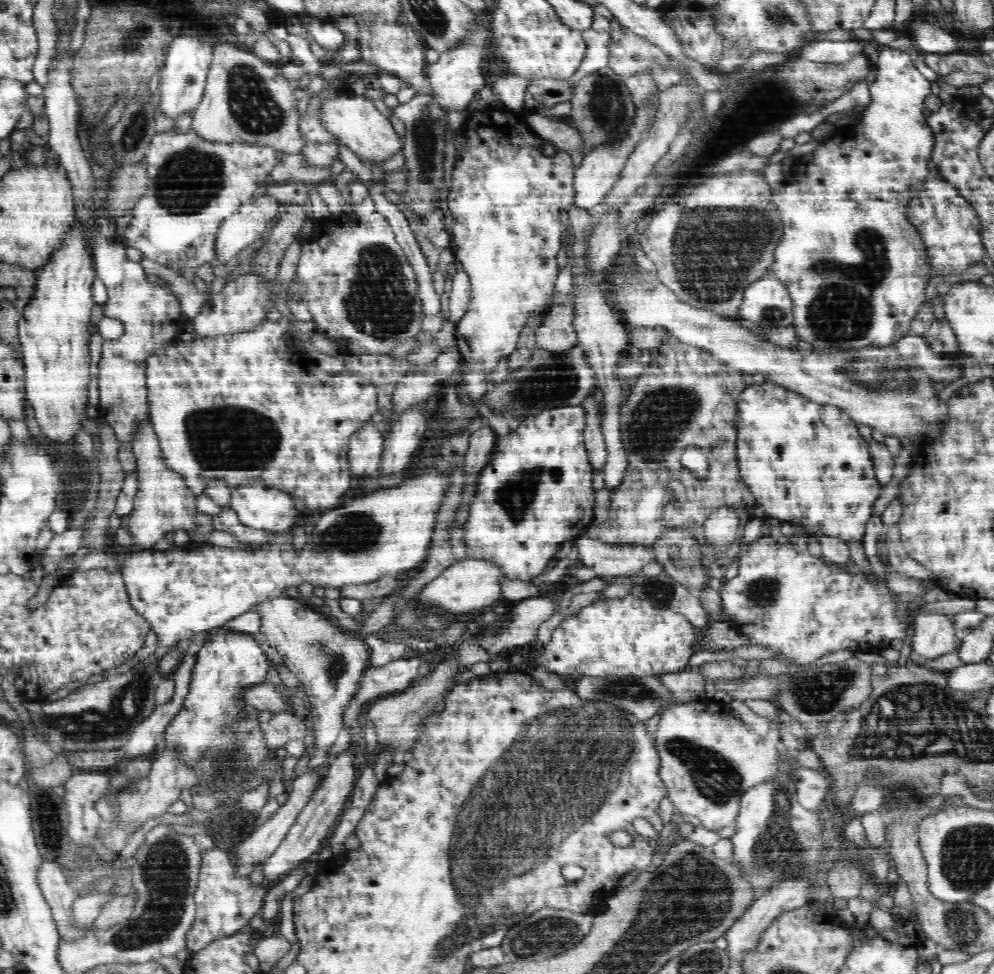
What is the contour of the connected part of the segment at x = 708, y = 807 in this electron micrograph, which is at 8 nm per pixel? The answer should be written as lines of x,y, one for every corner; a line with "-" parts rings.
674,698
659,708
658,716
659,775
676,811
696,816
706,830
718,831
733,825
743,793
774,776
774,748
780,736
774,730
763,737
754,733
749,725
734,716
729,704
714,698
690,702
676,702

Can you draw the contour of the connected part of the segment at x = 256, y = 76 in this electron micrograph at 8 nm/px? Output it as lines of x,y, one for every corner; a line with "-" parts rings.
220,42
213,48
213,61
208,72
206,88
202,100
193,112
191,130
198,134
206,143
244,143
274,148
276,151
292,155
299,153
307,146
302,131
298,130
300,117
297,101
298,91
294,91
290,83
277,68
279,65
264,61
256,56
252,50
241,46
236,48
232,44

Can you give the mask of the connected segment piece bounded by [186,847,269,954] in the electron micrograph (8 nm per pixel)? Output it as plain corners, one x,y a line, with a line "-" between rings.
211,847
202,853
201,857
198,886
194,893
196,920
186,934
186,946
192,954
204,950
204,946
208,946
218,938
230,936
249,926
248,922
262,910
264,898
269,890
264,883
253,884
249,876
234,875
230,856
219,847

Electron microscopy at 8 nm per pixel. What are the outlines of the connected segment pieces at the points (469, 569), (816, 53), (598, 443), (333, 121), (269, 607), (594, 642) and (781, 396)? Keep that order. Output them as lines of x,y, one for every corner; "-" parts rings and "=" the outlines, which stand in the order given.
468,557
461,562
442,570
437,578
430,580
430,583
423,585
421,593
412,602
417,606
417,600
430,605
440,605
441,608
448,609
450,613
457,613
458,617
466,620
469,614
474,612
484,613
491,610
502,598
499,580
506,579
500,567
488,561
476,561
=
822,40
822,42
812,42
802,52
798,54
802,60
808,60
815,63
841,64
854,58
856,55
864,55
865,50
859,40
850,40
847,42
832,42
=
588,396
582,407
586,409
586,426
584,426
584,438
586,450
589,453
594,470
602,470
607,458
607,450
601,431
601,414
596,407
596,400
=
338,95
337,98
322,102
317,116
324,127
346,145
360,160
383,162
392,158
404,148
404,140
394,131
390,120
374,107
372,101
363,95
=
285,595
260,602
252,611
260,614
260,639
280,652
285,665
303,684
309,697
312,713
314,742
310,748
308,771
320,775
322,782
330,768
330,747
338,740
344,724
344,710
354,698
360,678
368,668
370,653
363,640
334,624
318,609
298,595
=
628,593
625,597
606,597
605,599
596,600
585,607
583,607
577,615
567,617
562,623
554,630
551,640
543,646
540,656
534,658
538,662
538,666
542,666
544,670
558,674
561,678
567,678
572,674
586,675
586,676
604,676
604,675
624,675
632,677
661,675
664,673
675,673
684,670
687,666
688,660
694,654
694,642
696,642
696,630
694,624
691,624
689,618
682,616
680,612
674,612
672,609
662,609
650,604
650,601
642,597
633,596
=
771,380
770,382
764,382
764,384
748,386
746,392
742,392
742,396
738,398
737,462
740,474
742,474
741,480
749,486
749,490
755,497
755,500
765,510
766,517
776,518
781,522
800,526
809,535
823,534
824,536
842,539
843,542
846,542
848,548
850,548
851,560
855,564
862,564
862,568
870,568
862,539
867,522
871,518
872,512
874,512
872,511
874,503
879,498
883,487
881,482
878,481
874,470
869,443
862,438
858,427
856,427
856,422
846,414
844,409
840,409
832,404
818,404
817,401
808,400
800,393
784,388
782,385
776,384

